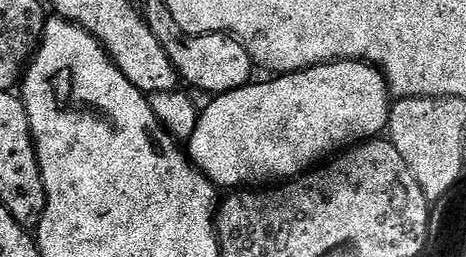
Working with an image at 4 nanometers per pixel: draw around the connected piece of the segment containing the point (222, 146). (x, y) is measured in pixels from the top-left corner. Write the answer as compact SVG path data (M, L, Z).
M355 60L326 62L323 66L311 66L309 70L298 70L294 74L282 74L273 77L273 79L273 82L259 82L259 80L256 80L237 90L221 93L219 96L213 97L216 99L208 107L203 107L200 110L198 128L194 128L194 136L186 143L186 150L190 155L192 165L196 169L202 170L204 175L217 187L260 188L265 184L276 184L281 180L299 178L301 174L313 169L317 164L323 163L329 156L335 155L337 152L343 151L345 148L351 148L359 143L379 139L387 131L390 109L388 82L376 67L370 66L366 62L357 62Z

